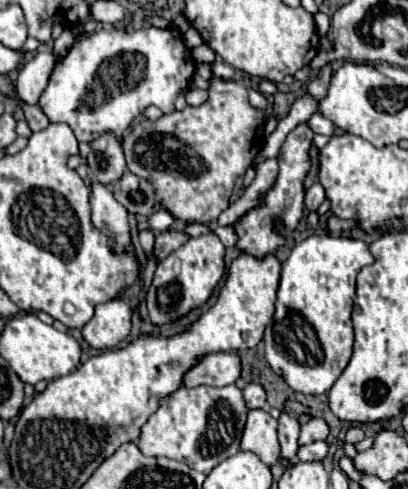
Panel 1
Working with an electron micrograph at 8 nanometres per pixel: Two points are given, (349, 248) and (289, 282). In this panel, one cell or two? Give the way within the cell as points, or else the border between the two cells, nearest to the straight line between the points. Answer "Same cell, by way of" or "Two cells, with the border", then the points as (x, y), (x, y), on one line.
Same cell, by way of (330, 261), (287, 280)

